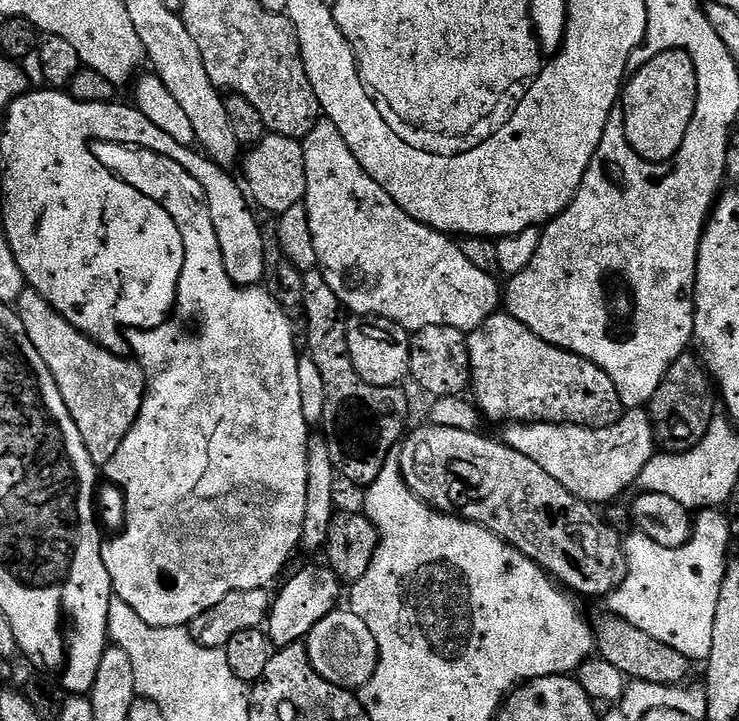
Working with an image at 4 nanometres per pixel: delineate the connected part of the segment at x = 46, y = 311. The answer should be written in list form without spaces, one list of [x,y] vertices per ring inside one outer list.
[[[25,287],[24,293],[14,301],[14,307],[22,318],[22,326],[26,326],[26,334],[30,334],[30,342],[34,342],[34,350],[42,354],[42,362],[46,362],[50,374],[54,374],[54,382],[66,402],[66,410],[70,410],[70,418],[74,418],[74,426],[78,426],[78,434],[82,434],[86,450],[90,450],[90,458],[98,466],[108,464],[110,458],[114,458],[118,446],[122,446],[122,438],[130,434],[142,410],[144,394],[148,387],[142,366],[137,364],[135,359],[119,356],[106,350],[101,344],[94,343],[86,334],[82,334],[72,326],[42,294],[38,294],[33,288]]]

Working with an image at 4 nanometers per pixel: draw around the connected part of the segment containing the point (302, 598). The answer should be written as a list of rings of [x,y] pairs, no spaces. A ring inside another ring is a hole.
[[[327,566],[304,568],[286,580],[283,581],[284,589],[275,593],[272,611],[266,621],[268,637],[277,648],[301,643],[310,634],[310,630],[314,630],[319,620],[326,618],[326,614],[337,611],[339,604],[336,603],[340,600],[340,588],[342,589],[342,581]]]

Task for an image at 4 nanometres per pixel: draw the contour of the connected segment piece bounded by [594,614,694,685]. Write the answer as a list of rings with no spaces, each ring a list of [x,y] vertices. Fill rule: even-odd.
[[[603,614],[594,620],[594,635],[596,637],[595,651],[599,659],[610,662],[629,681],[642,680],[648,683],[667,685],[683,685],[684,680],[694,668],[693,661],[687,660],[674,646],[666,646],[666,642],[658,642],[658,638],[650,638],[638,630],[638,626],[630,626],[630,622],[621,616]]]

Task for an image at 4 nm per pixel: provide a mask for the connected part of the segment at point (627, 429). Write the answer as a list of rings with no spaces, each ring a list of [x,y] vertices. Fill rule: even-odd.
[[[644,408],[625,411],[618,423],[605,428],[543,422],[512,422],[505,428],[508,429],[502,435],[503,443],[538,462],[550,478],[562,482],[570,494],[593,506],[608,506],[619,501],[616,499],[639,481],[646,462],[658,452],[656,430]]]

